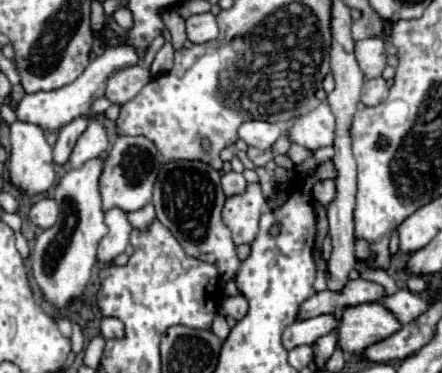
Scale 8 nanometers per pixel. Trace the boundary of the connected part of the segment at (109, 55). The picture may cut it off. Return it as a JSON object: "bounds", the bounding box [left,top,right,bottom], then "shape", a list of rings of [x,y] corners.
{"bounds":[16,46,140,130],"shape":[[[116,46],[116,48],[106,48],[104,54],[100,56],[94,56],[88,64],[88,68],[72,82],[72,84],[66,84],[62,88],[56,88],[56,90],[50,90],[50,92],[34,92],[34,94],[26,94],[22,98],[22,102],[18,102],[18,108],[16,108],[16,114],[18,114],[18,120],[22,122],[30,122],[30,124],[38,124],[42,130],[58,130],[62,128],[64,124],[72,122],[74,118],[82,116],[82,114],[88,114],[90,112],[90,106],[96,98],[104,96],[104,88],[106,88],[106,82],[122,68],[128,68],[128,66],[136,66],[140,64],[140,58],[136,56],[134,48],[132,46]]]}

